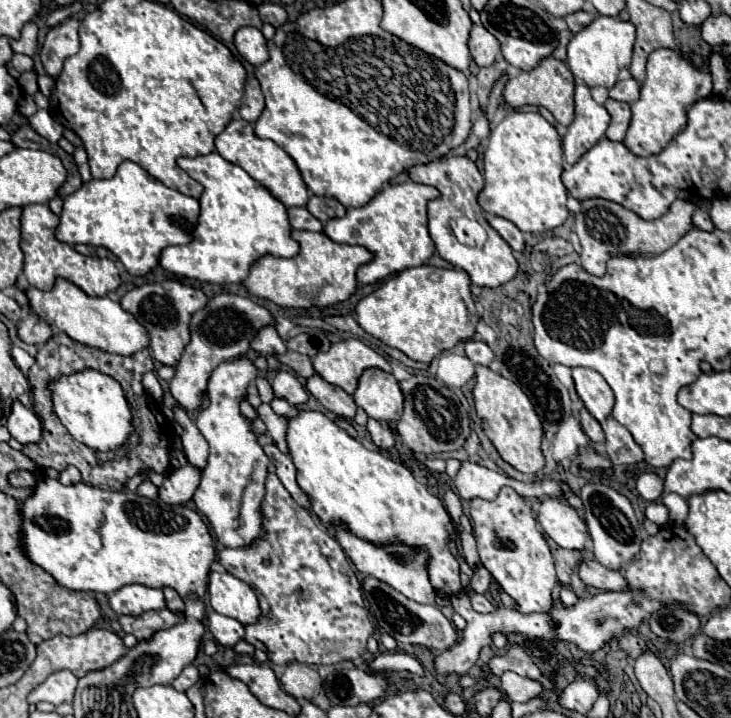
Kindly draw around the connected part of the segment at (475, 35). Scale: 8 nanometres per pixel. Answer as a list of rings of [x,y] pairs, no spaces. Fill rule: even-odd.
[[[473,25],[469,37],[469,51],[479,67],[491,67],[501,53],[501,45],[483,25]]]

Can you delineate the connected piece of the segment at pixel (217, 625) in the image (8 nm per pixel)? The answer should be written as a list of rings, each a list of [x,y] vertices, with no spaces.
[[[209,613],[209,631],[213,633],[215,641],[223,647],[233,647],[237,641],[243,639],[243,625],[237,619],[219,615],[219,613]]]

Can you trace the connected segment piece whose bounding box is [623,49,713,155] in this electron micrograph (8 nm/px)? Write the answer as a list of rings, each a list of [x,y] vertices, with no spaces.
[[[655,49],[647,59],[647,77],[641,83],[641,99],[631,105],[631,125],[623,143],[635,155],[659,153],[687,123],[687,109],[713,93],[711,75],[707,69],[697,69],[681,51]]]

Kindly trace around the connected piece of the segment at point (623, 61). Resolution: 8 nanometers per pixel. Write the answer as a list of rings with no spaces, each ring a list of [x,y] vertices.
[[[599,15],[595,21],[591,21],[579,33],[575,33],[571,43],[567,45],[569,69],[577,79],[585,81],[587,87],[601,85],[601,87],[609,89],[617,83],[619,73],[623,69],[629,69],[633,41],[635,41],[635,25],[631,21],[621,21],[619,17]]]

